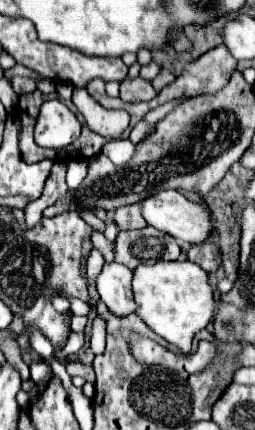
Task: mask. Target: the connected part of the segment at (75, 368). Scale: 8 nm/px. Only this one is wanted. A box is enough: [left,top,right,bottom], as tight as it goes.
[65,363,95,382]

